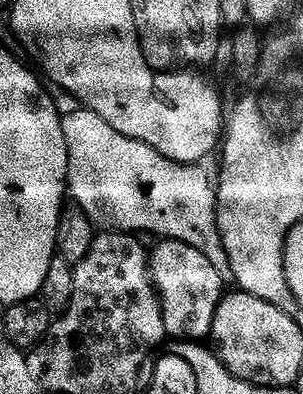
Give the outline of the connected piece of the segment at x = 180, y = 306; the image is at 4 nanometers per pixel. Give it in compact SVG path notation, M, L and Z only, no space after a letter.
M166 237L156 243L159 244L150 248L147 256L147 269L151 272L151 284L159 297L164 332L179 341L199 341L210 336L213 313L225 294L224 276L213 269L209 257L193 249L193 245Z

